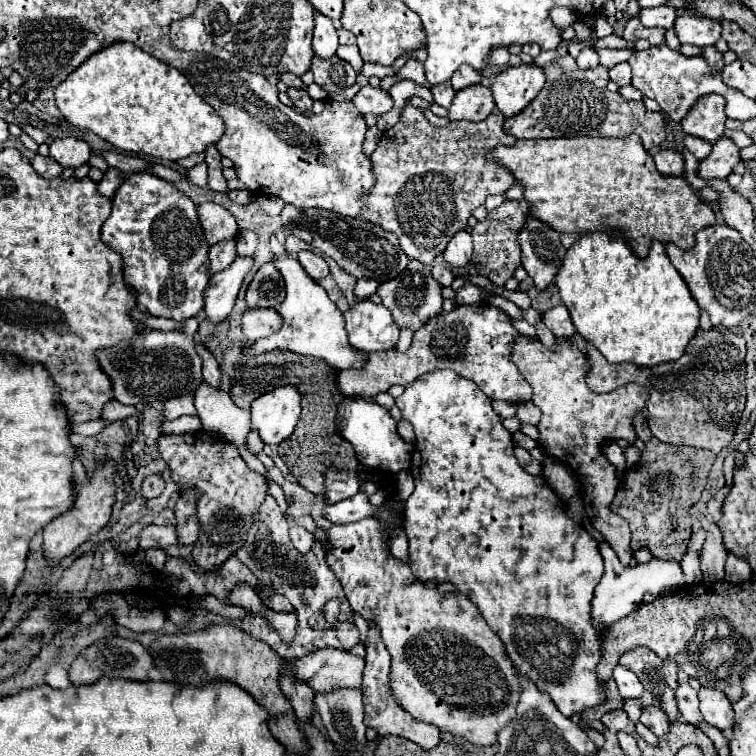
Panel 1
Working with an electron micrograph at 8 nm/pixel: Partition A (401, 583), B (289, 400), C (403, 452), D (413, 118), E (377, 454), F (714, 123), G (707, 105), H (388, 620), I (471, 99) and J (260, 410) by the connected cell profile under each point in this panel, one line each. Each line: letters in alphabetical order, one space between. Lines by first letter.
A H
B J
C E
D
F G
I

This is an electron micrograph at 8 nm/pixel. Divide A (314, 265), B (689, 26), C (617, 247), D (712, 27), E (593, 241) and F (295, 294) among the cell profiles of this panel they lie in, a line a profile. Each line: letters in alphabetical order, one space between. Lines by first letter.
A
B D
C E
F

